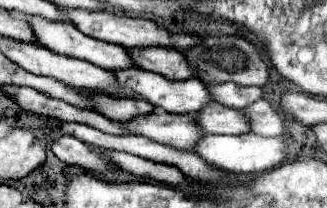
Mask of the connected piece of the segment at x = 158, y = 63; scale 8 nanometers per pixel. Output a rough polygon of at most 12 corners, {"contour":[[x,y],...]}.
{"contour":[[131,47],[145,71],[175,81],[197,77],[177,49]]}

